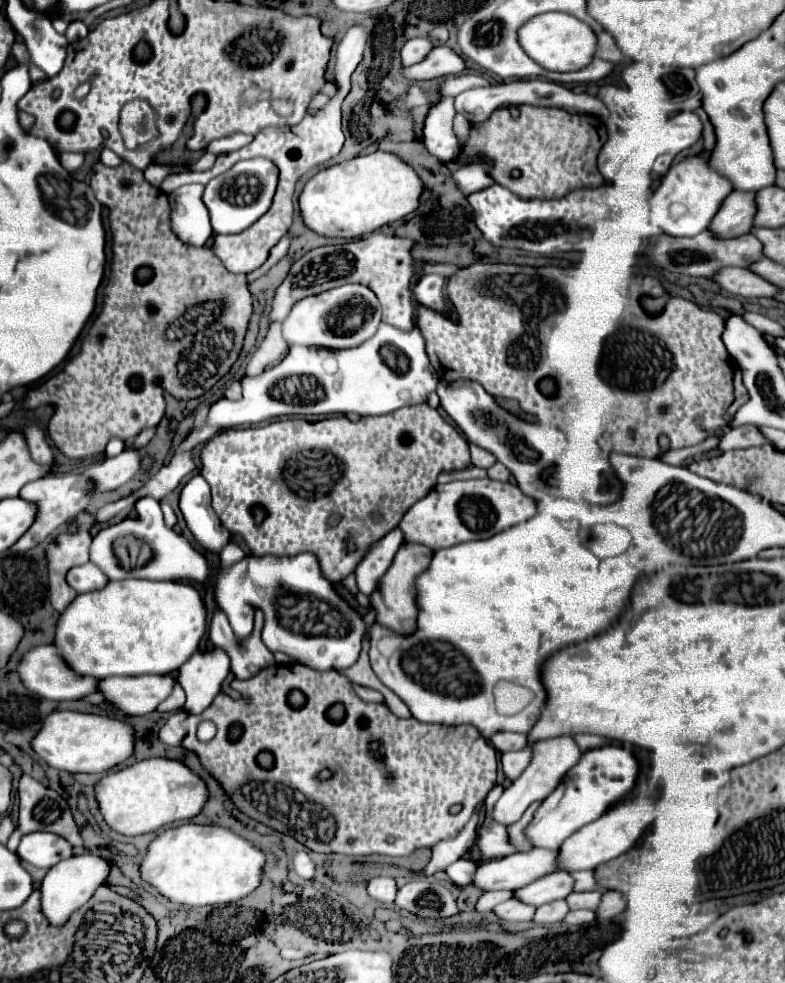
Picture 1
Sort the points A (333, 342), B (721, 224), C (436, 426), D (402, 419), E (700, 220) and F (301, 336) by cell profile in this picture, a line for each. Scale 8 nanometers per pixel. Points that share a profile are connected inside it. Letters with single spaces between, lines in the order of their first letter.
A F
B
C D
E

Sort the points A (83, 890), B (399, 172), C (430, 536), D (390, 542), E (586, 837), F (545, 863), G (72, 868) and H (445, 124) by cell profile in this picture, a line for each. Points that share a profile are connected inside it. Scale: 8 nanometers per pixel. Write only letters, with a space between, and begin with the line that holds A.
A G
B
C
D
E
F
H

